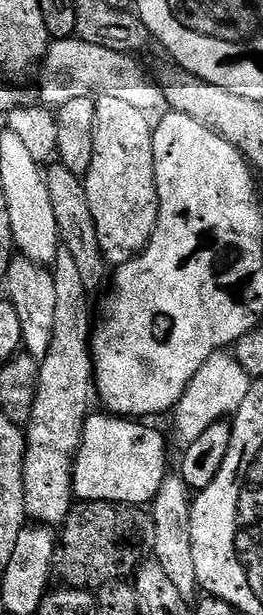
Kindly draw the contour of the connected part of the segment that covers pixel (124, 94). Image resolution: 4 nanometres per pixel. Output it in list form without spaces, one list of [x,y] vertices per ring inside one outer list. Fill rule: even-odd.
[[[72,37],[69,39],[57,39],[52,42],[47,49],[47,55],[41,61],[38,68],[39,74],[39,95],[44,104],[48,108],[58,109],[61,105],[65,105],[65,101],[74,101],[77,97],[88,97],[92,93],[96,96],[108,95],[109,97],[117,97],[121,101],[126,101],[128,105],[133,105],[133,109],[141,109],[145,113],[152,113],[160,106],[164,106],[162,86],[158,82],[147,76],[147,71],[138,63],[134,54],[125,51],[114,51],[113,49],[105,49],[101,45],[89,45],[83,39]]]

